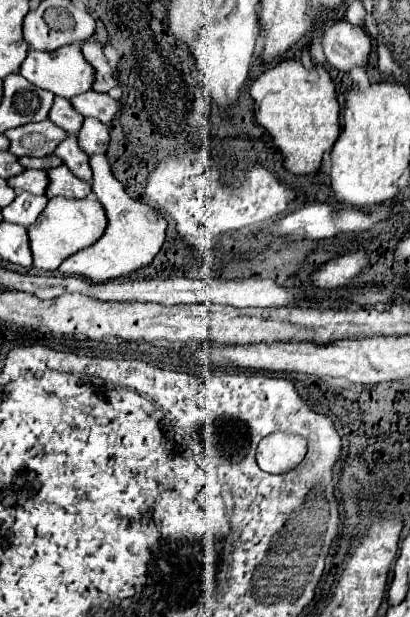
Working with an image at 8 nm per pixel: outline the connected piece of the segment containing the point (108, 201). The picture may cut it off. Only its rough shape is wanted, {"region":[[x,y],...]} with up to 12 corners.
{"region":[[90,156],[104,236],[58,270],[92,282],[152,262],[166,220]]}

